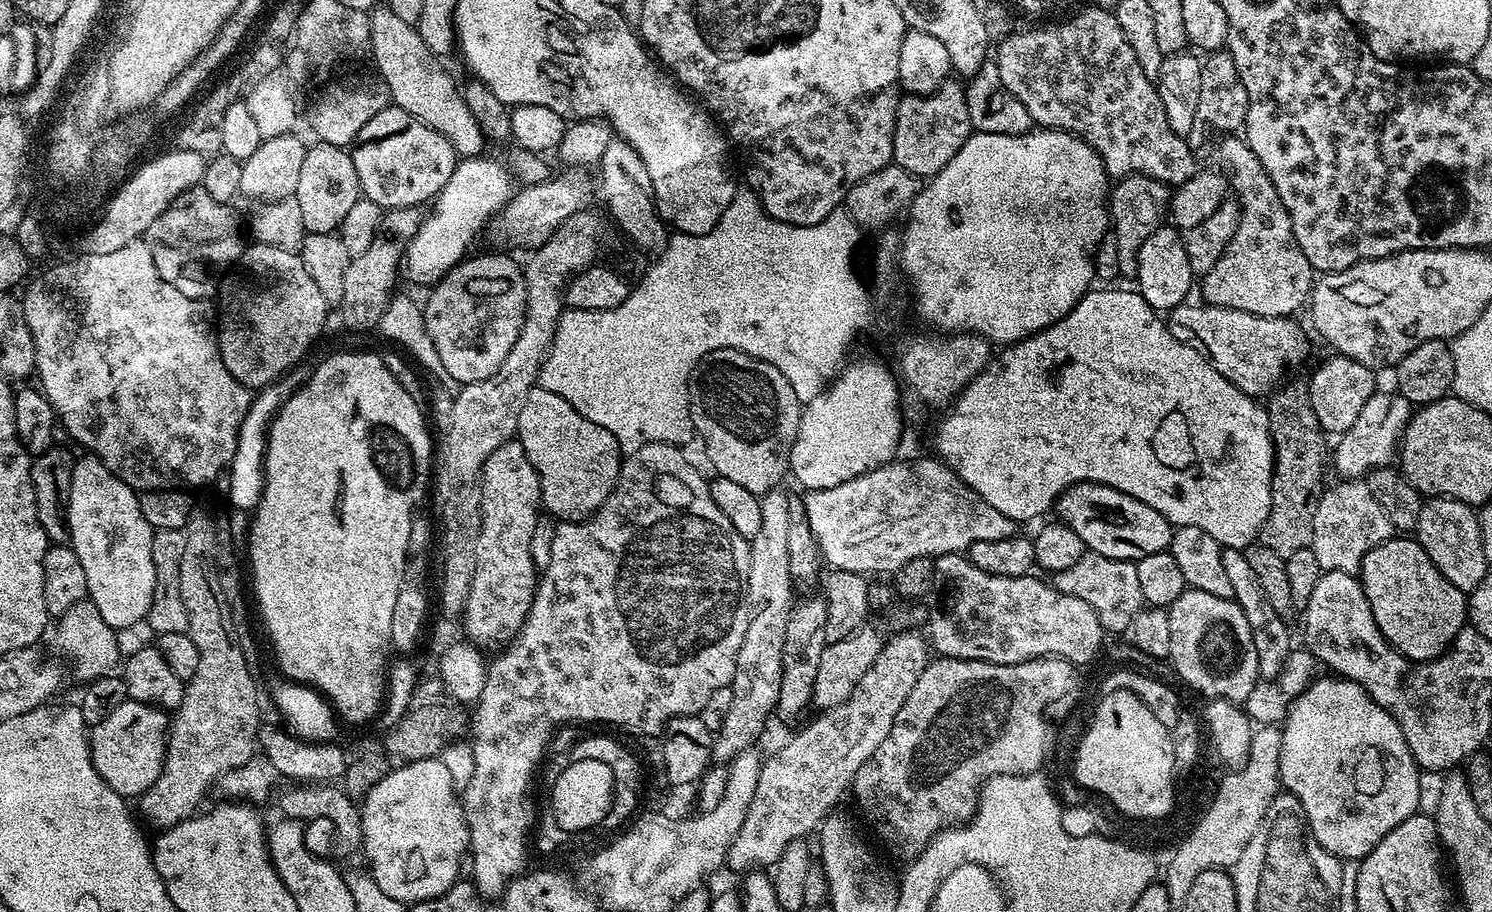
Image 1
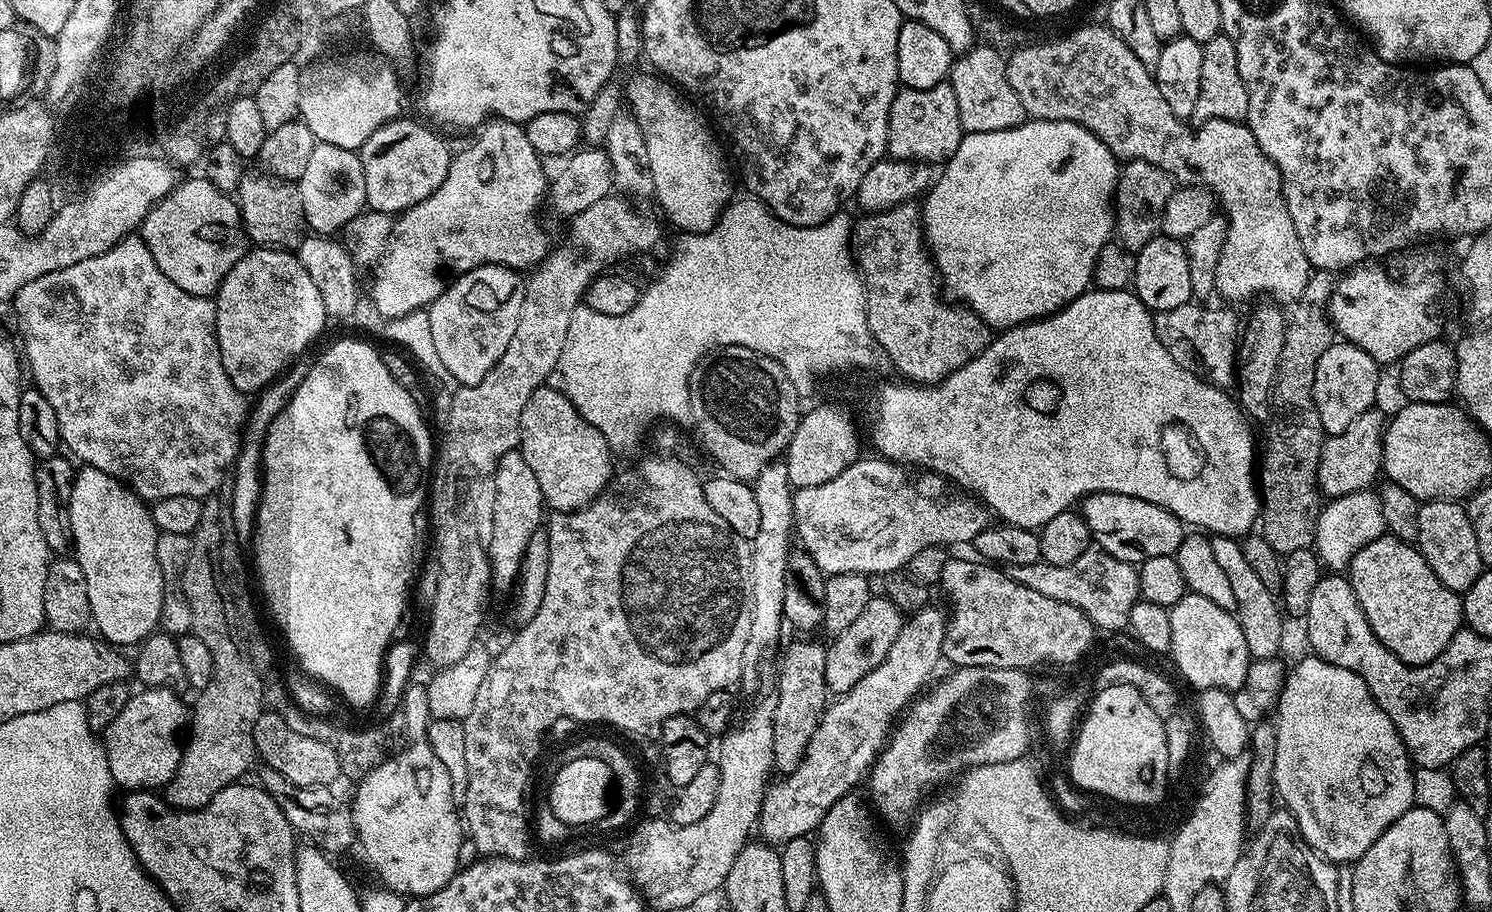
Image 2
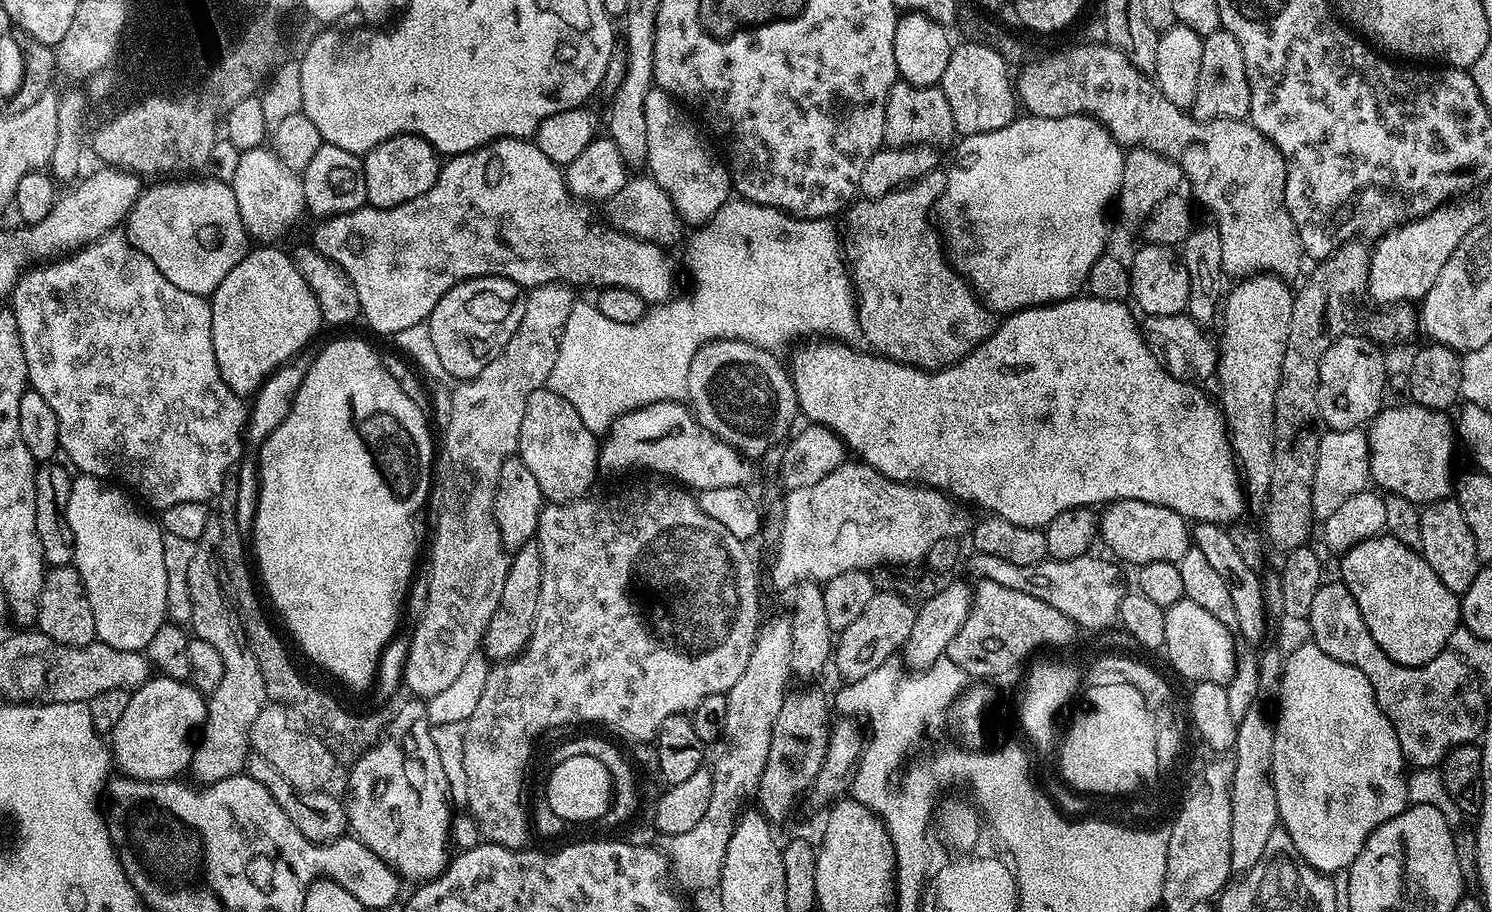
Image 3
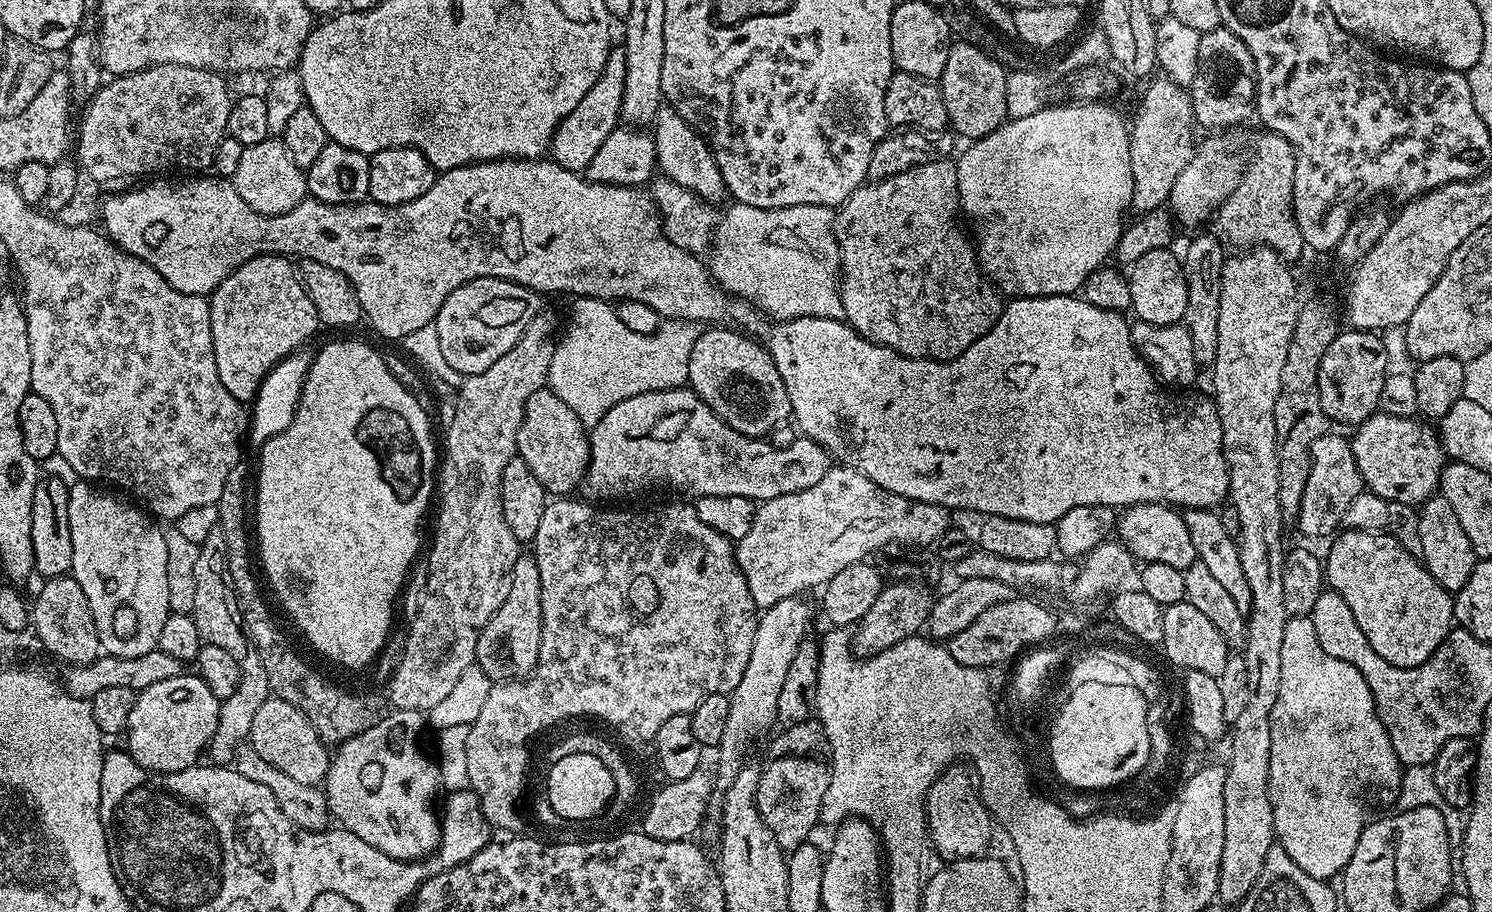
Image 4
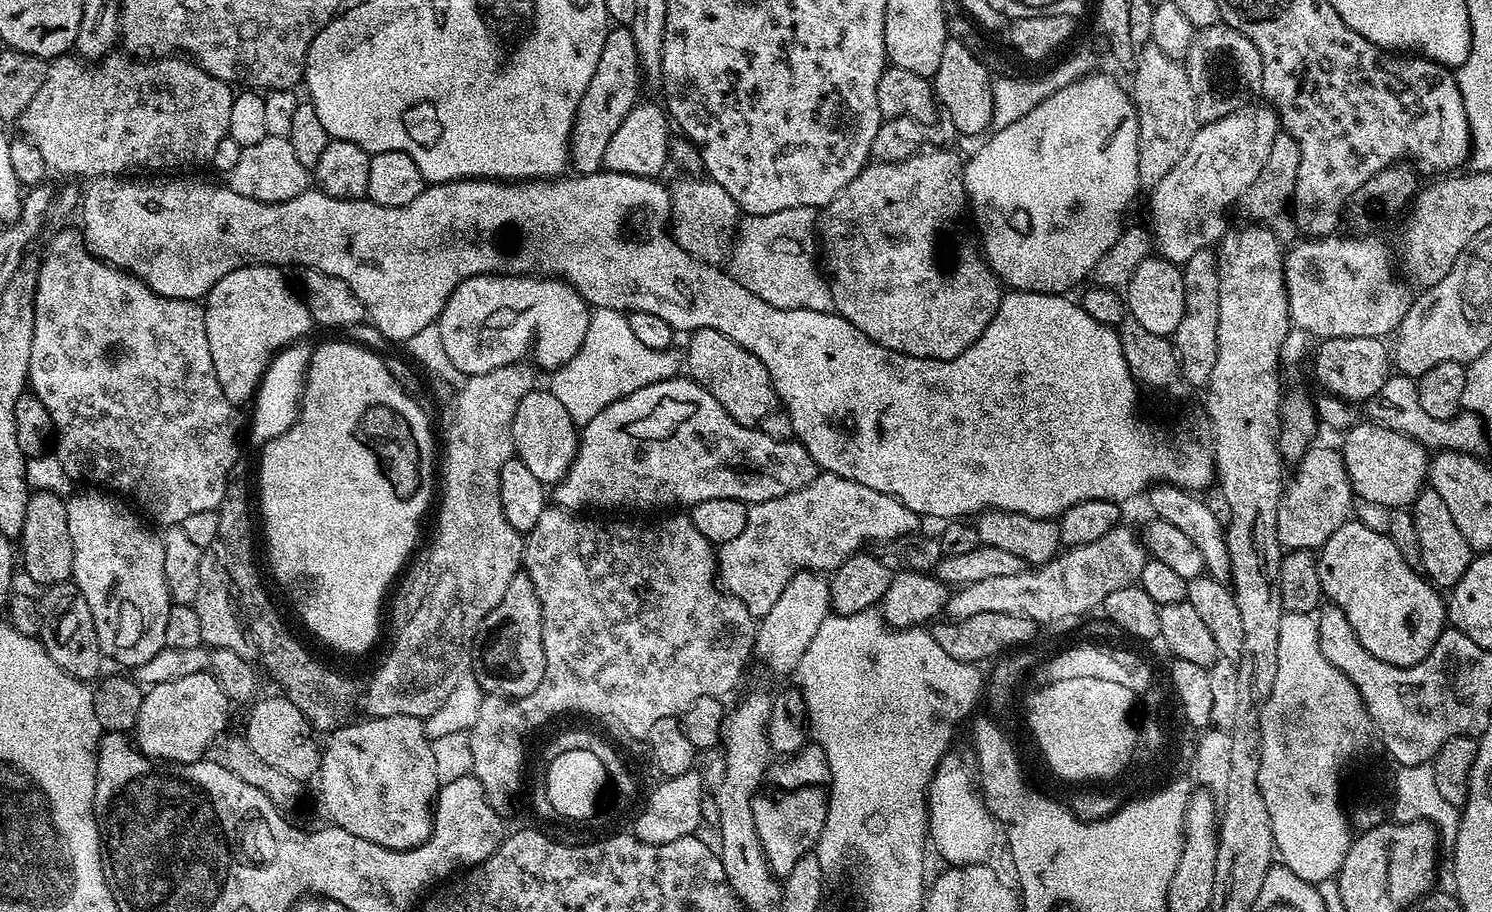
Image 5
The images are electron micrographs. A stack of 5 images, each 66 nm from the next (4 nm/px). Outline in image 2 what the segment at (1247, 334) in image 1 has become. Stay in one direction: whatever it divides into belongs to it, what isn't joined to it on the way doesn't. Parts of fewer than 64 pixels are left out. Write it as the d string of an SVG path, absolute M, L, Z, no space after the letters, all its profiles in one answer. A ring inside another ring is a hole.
M1200 302L1174 306L1169 312L1157 312L1152 317L1156 337L1166 345L1185 344L1204 363L1203 371L1213 384L1228 386L1238 376L1238 345L1242 340L1240 320L1224 308L1204 309Z

